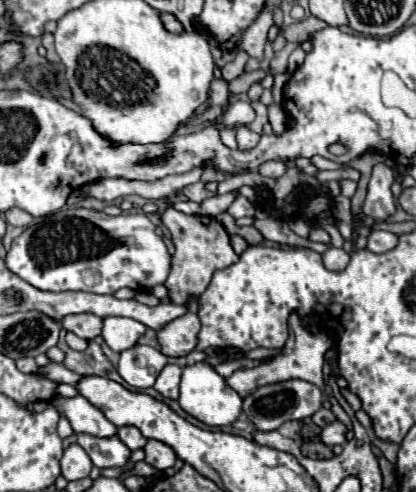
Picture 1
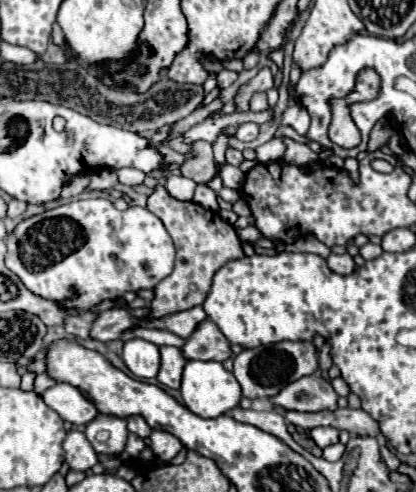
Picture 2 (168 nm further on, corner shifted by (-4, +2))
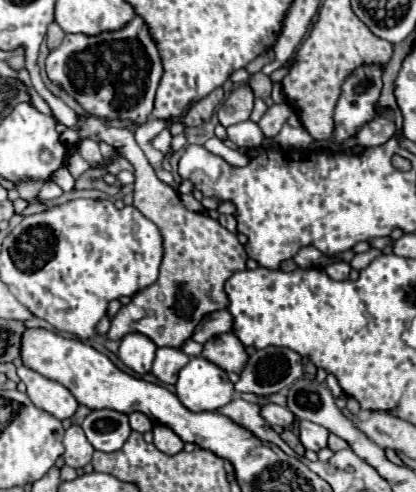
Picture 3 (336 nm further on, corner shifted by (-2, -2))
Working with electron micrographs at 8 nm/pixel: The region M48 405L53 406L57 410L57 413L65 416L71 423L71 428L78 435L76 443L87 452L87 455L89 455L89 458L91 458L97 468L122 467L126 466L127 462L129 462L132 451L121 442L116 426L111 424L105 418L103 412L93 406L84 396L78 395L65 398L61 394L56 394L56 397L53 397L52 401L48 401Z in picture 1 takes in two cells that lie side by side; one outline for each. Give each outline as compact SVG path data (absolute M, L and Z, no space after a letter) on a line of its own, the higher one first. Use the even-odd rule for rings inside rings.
M56 394L48 405L53 406L57 413L65 416L71 423L75 434L90 434L98 438L112 437L117 434L117 428L111 424L99 408L93 406L84 396L65 398Z
M79 434L76 443L87 452L93 464L100 469L126 466L132 453L121 442L118 434L107 438L98 438L90 434Z

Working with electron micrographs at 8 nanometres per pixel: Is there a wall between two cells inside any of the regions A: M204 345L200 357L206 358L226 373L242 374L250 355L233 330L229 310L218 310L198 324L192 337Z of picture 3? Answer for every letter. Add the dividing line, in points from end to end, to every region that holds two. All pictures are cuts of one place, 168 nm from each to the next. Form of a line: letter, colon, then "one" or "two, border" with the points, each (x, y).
A: two, border (233, 333), (229, 331), (214, 335), (203, 344)

